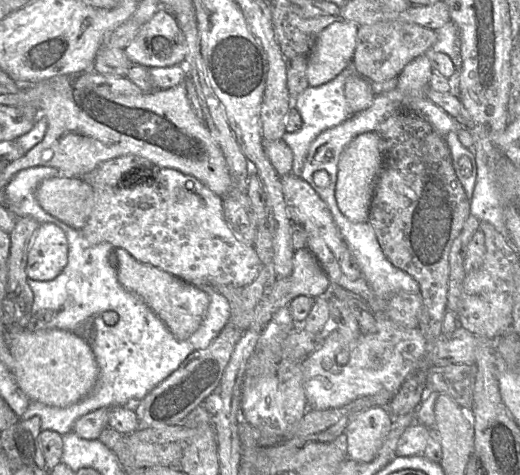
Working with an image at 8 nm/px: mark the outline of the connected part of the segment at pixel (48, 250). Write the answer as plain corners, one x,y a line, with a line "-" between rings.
54,223
40,224
28,251
26,274
32,280
51,281
63,271
68,256
65,232

